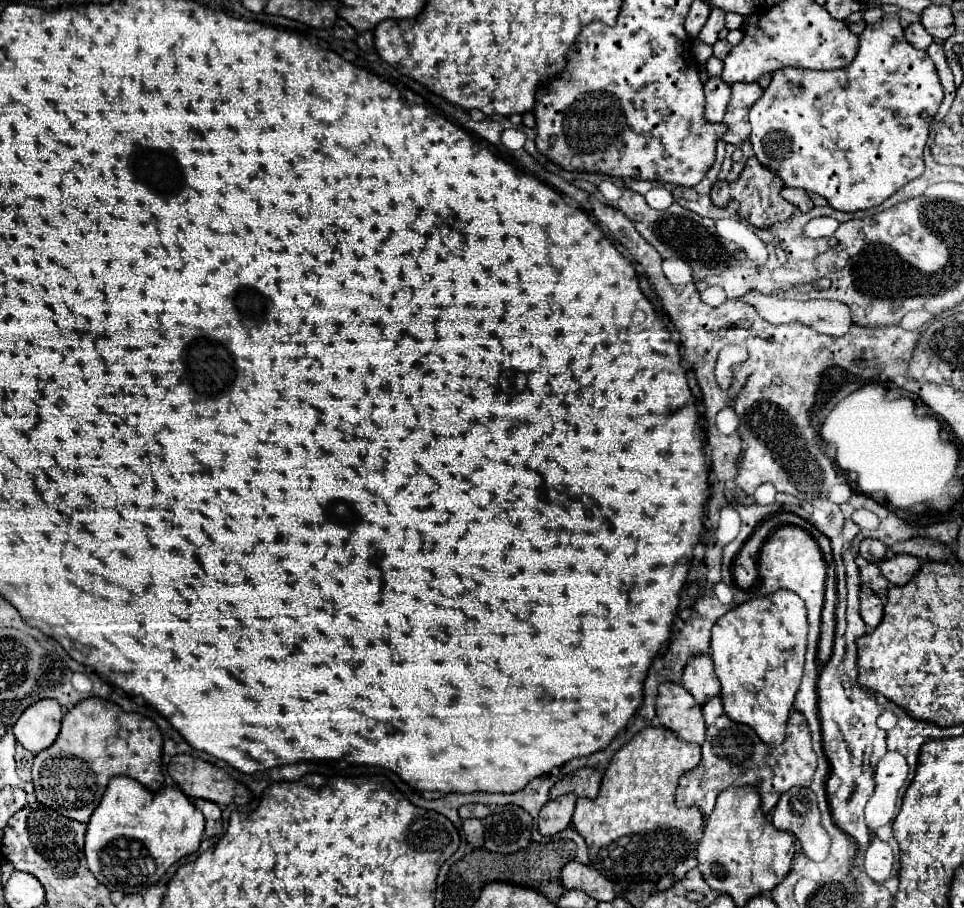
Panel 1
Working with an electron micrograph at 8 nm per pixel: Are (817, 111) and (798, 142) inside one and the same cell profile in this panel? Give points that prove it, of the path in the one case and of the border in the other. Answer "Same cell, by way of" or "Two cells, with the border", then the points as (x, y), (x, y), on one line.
Same cell, by way of (799, 124)

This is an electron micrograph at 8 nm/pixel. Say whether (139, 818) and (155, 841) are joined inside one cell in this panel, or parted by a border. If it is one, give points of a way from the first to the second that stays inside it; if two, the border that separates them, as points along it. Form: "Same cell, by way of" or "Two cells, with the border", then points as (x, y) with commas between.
Same cell, by way of (154, 826)

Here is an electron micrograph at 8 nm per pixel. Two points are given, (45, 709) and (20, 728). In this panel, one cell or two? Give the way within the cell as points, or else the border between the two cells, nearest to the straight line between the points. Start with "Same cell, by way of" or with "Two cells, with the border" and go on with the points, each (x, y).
Same cell, by way of (35, 724)

